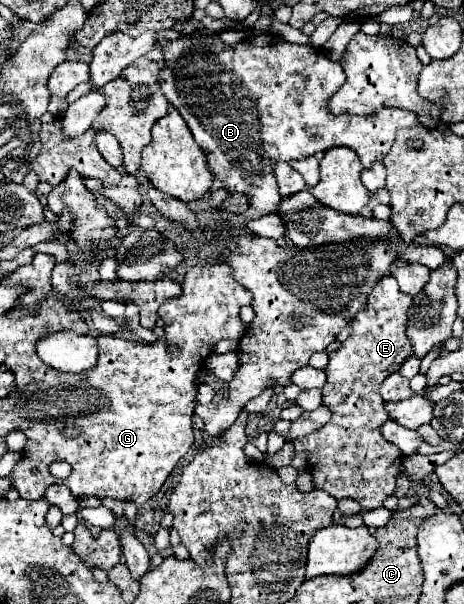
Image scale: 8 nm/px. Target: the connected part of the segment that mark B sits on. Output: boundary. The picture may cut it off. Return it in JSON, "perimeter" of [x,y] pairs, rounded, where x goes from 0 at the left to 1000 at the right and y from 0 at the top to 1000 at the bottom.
{"perimeter":[[[560,55],[539,58],[509,75],[478,71],[474,61],[457,65],[448,58],[397,58],[379,68],[353,75],[353,118],[345,121],[345,144],[366,174],[384,180],[409,210],[422,237],[444,253],[453,286],[474,296],[491,323],[526,323],[534,329],[534,346],[522,353],[496,353],[470,346],[478,373],[487,382],[526,382],[530,366],[547,366],[565,356],[595,353],[608,333],[599,320],[599,300],[591,293],[591,273],[599,267],[625,270],[629,263],[647,267],[685,250],[707,250],[711,243],[750,243],[776,260],[784,276],[797,276],[806,267],[841,250],[858,210],[897,210],[905,207],[901,194],[871,180],[823,180],[810,190],[716,190],[707,180],[711,161],[746,134],[746,124],[728,101],[716,101],[698,84],[672,75],[621,71],[599,58]]]}

